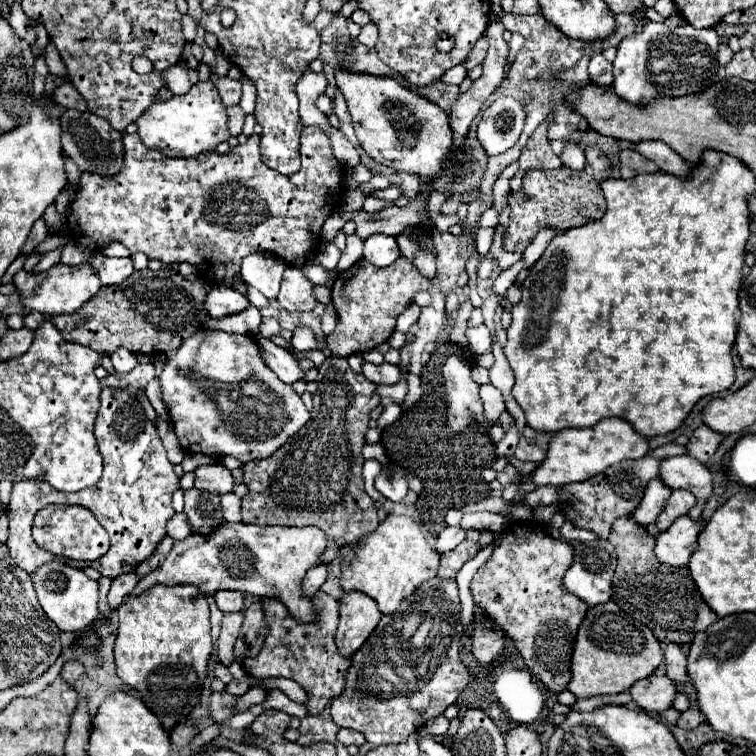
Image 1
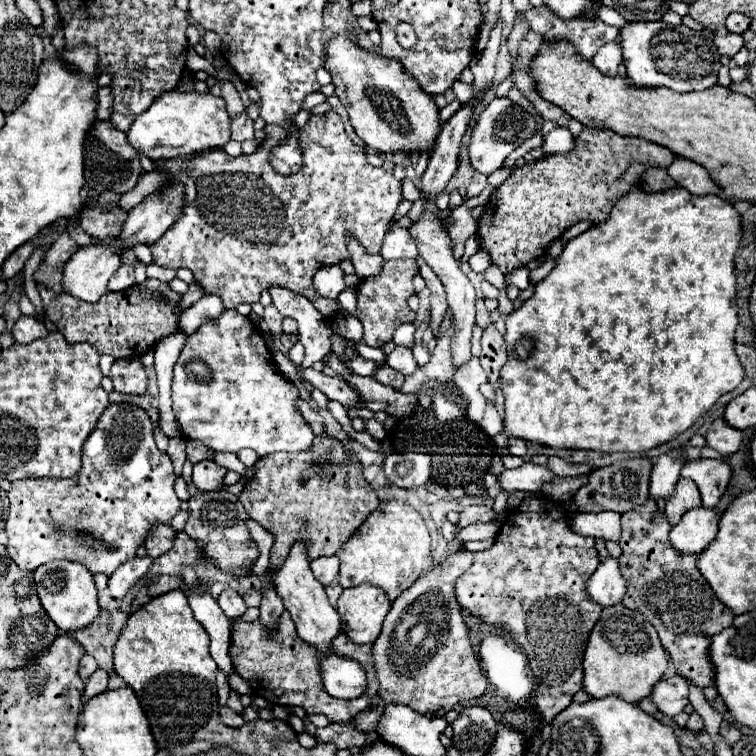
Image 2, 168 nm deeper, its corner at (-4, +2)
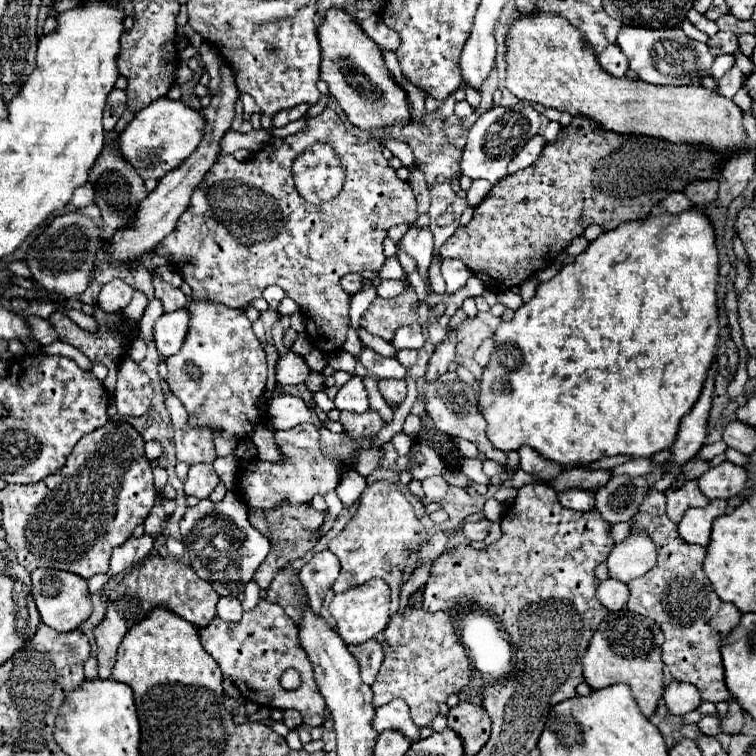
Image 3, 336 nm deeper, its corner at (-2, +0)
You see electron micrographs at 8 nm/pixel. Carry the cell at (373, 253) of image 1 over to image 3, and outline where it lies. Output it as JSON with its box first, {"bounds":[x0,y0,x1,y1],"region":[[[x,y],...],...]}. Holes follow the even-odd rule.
{"bounds":[396,226,434,296],"region":[[[412,226],[396,244],[398,250],[406,252],[410,258],[414,258],[416,262],[416,270],[420,274],[420,278],[426,282],[428,294],[432,296],[432,286],[428,284],[428,268],[430,268],[430,260],[432,260],[432,252],[434,252],[434,236],[430,230],[418,230],[416,226]]]}

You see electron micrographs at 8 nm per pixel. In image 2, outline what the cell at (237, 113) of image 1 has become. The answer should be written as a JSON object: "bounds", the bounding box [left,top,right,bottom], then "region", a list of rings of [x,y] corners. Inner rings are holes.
{"bounds":[220,80,244,116],"region":[[[220,80],[220,88],[222,88],[222,98],[224,98],[224,102],[226,102],[226,108],[228,108],[230,116],[242,114],[242,112],[244,112],[244,106],[242,106],[240,94],[238,94],[238,90],[234,88],[234,84],[228,82],[228,80]]]}

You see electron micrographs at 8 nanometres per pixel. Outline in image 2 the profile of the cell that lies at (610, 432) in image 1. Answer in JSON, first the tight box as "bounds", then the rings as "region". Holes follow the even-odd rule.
{"bounds":[500,463,554,492],"region":[[[525,463],[520,468],[514,470],[504,470],[500,474],[500,486],[504,492],[514,492],[514,490],[526,490],[526,492],[538,492],[544,482],[552,480],[554,474],[548,467]]]}

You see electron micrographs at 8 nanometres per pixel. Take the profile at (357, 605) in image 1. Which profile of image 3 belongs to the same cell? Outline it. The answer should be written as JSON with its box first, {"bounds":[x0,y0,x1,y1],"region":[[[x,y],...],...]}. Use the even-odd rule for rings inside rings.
{"bounds":[330,578,390,644],"region":[[[374,578],[344,594],[336,594],[330,602],[330,612],[336,618],[338,634],[346,644],[362,644],[382,632],[390,620],[390,588],[380,578]]]}

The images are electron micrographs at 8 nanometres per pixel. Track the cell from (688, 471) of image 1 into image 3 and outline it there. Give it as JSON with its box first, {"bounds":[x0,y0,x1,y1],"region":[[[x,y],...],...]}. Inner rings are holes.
{"bounds":[698,462,746,500],"region":[[[722,462],[698,478],[698,486],[708,500],[728,500],[746,484],[746,470],[732,462]]]}

